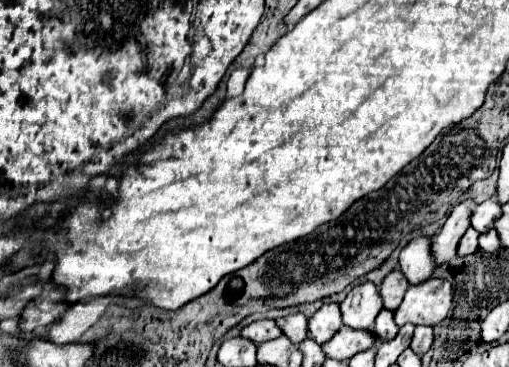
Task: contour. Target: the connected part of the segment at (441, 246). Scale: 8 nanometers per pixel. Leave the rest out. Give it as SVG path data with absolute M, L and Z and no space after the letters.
M471 200L461 202L459 206L455 206L455 210L447 218L445 226L441 228L441 232L437 236L433 236L433 240L431 240L431 256L435 258L437 266L449 264L451 258L455 256L457 244L459 244L461 236L465 234L465 230L469 228L471 208L473 208Z

